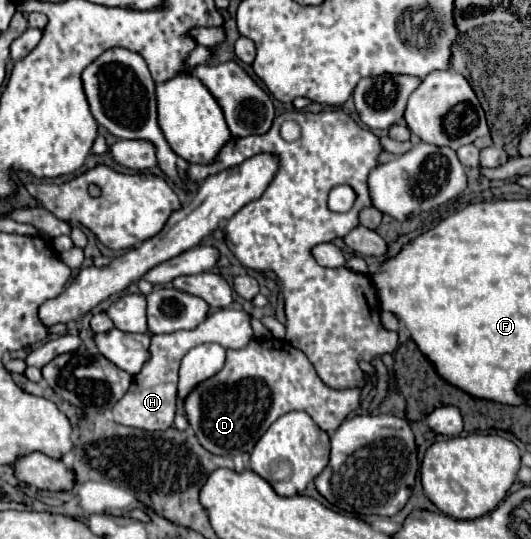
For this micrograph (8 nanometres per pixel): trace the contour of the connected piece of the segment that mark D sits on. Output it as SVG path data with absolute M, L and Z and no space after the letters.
M268 338L268 340L252 340L246 348L240 350L228 350L226 352L226 364L224 368L214 374L212 378L200 382L190 396L184 402L186 416L190 420L190 428L196 432L198 442L210 450L212 454L218 456L236 456L250 452L254 444L260 440L260 436L268 430L272 422L276 422L282 414L292 412L292 410L304 410L312 416L312 420L322 428L322 430L336 430L348 414L360 408L360 390L332 390L322 384L318 378L314 366L308 362L306 354L298 348L294 348L286 340L278 338Z

